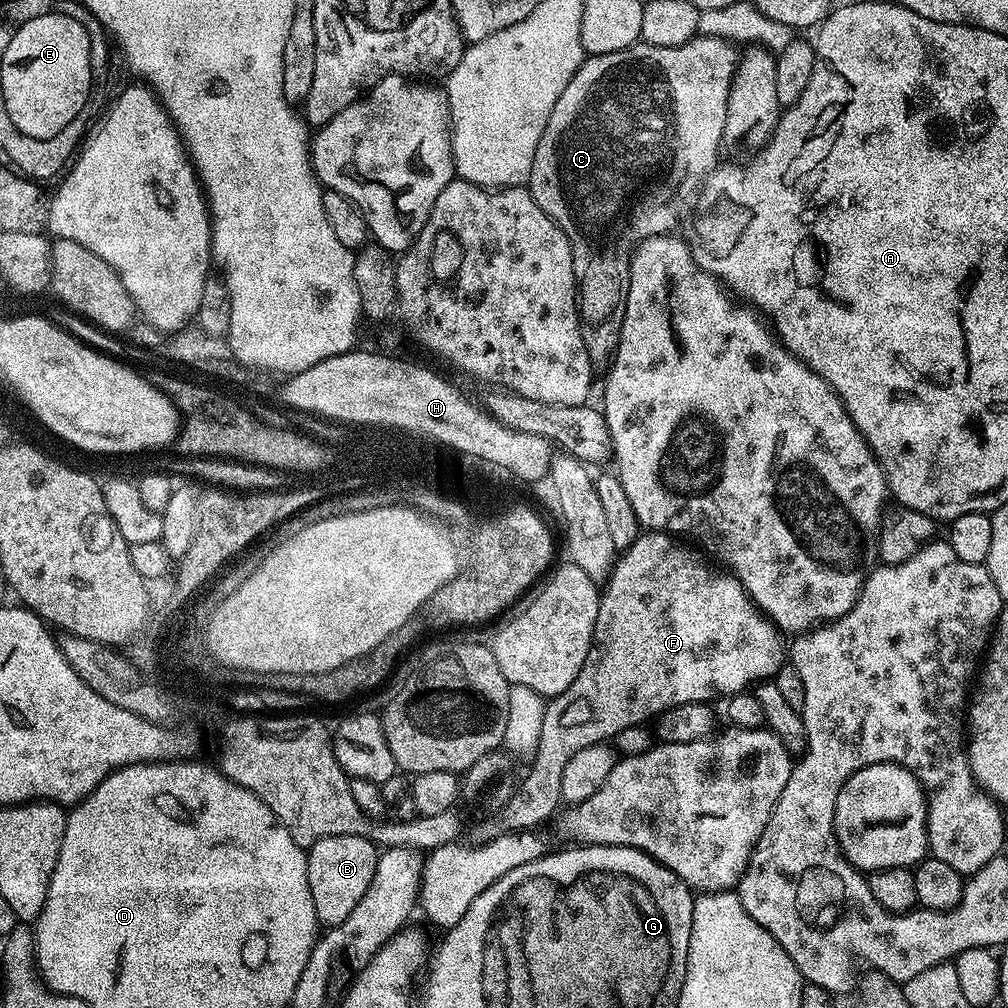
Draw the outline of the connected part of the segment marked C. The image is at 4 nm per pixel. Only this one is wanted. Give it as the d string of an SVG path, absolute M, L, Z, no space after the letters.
M699 34L687 40L682 46L654 46L637 42L626 50L618 50L614 54L598 54L588 56L580 64L580 69L566 82L566 90L554 102L554 110L550 110L550 118L546 118L546 130L542 130L542 138L538 138L538 150L534 150L534 166L530 166L527 189L532 193L534 202L542 206L542 210L566 234L572 251L574 262L574 278L578 293L578 311L582 338L593 362L607 361L615 352L622 334L622 318L626 318L626 298L630 290L630 270L632 260L640 245L655 236L667 236L677 231L680 219L687 214L704 179L712 172L716 158L722 153L724 131L726 130L726 114L730 98L732 80L736 77L737 67L742 56L737 45L730 40L718 36L701 36Z

